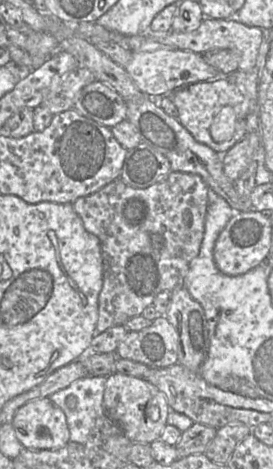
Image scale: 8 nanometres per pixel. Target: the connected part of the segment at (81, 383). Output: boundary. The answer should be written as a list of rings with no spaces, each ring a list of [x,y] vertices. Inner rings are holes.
[[[86,376],[73,381],[68,387],[49,396],[66,416],[69,441],[85,444],[98,418],[105,415],[103,394],[107,376]]]

